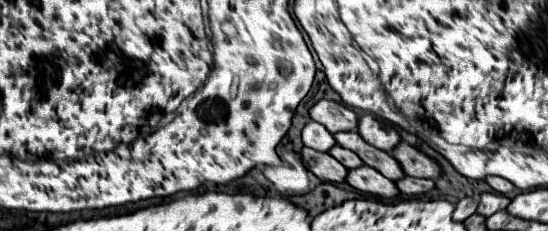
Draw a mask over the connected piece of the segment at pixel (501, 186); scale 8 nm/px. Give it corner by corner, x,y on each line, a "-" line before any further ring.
487,177
485,179
497,193
503,193
503,195
507,195
507,193
511,193
511,191
515,191
515,187
513,187
513,183
509,183
507,179
501,179
501,177

